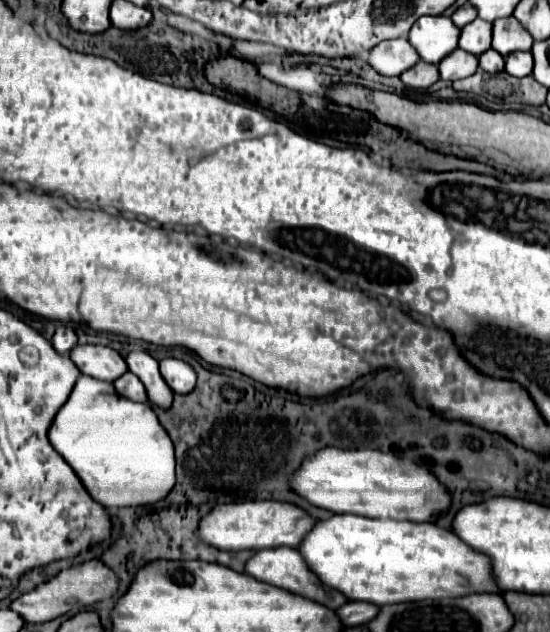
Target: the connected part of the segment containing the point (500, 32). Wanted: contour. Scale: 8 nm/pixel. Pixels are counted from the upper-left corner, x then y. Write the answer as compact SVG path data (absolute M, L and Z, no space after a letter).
M504 17L494 21L492 47L506 57L514 51L530 51L532 37L526 35L526 29L522 29L514 17Z

